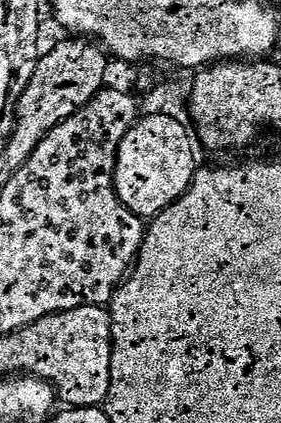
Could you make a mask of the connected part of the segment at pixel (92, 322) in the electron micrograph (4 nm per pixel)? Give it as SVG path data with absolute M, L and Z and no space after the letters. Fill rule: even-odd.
M83 304L73 310L62 310L58 314L49 314L40 319L34 330L40 330L40 342L34 344L35 378L50 383L59 395L66 394L67 403L79 406L103 405L102 401L110 394L110 385L116 379L114 365L114 324L109 309L98 304ZM44 338L44 342L42 342ZM60 366L62 370L52 370Z

